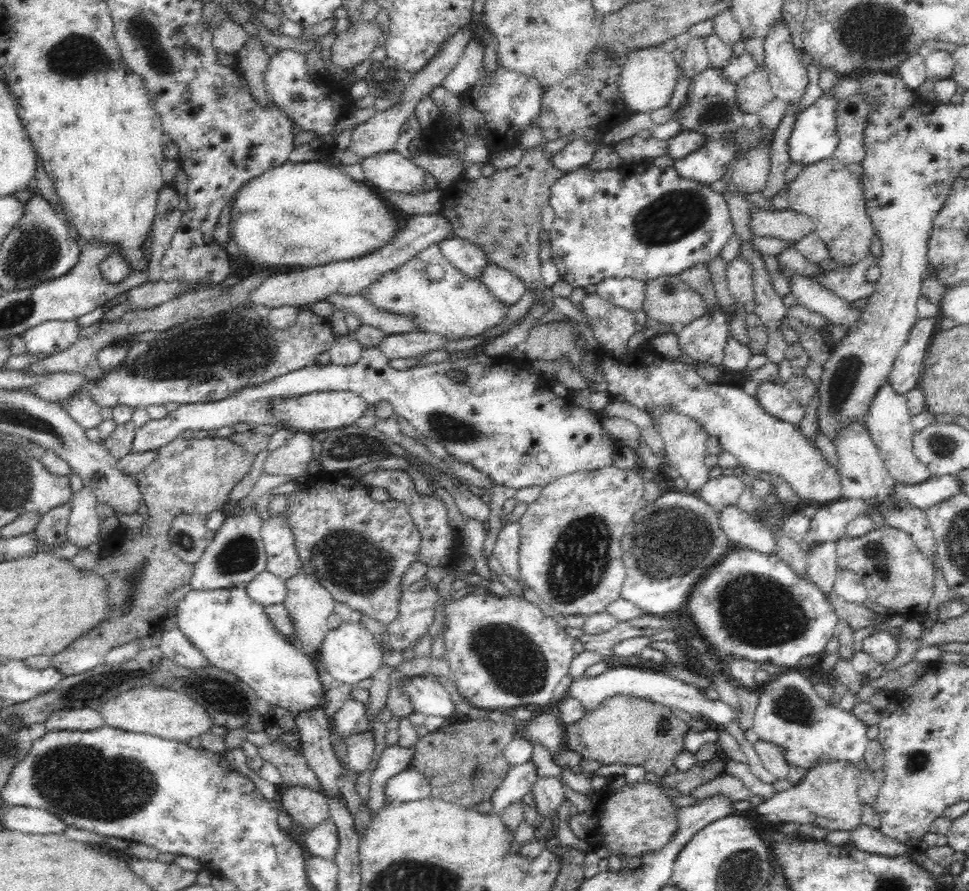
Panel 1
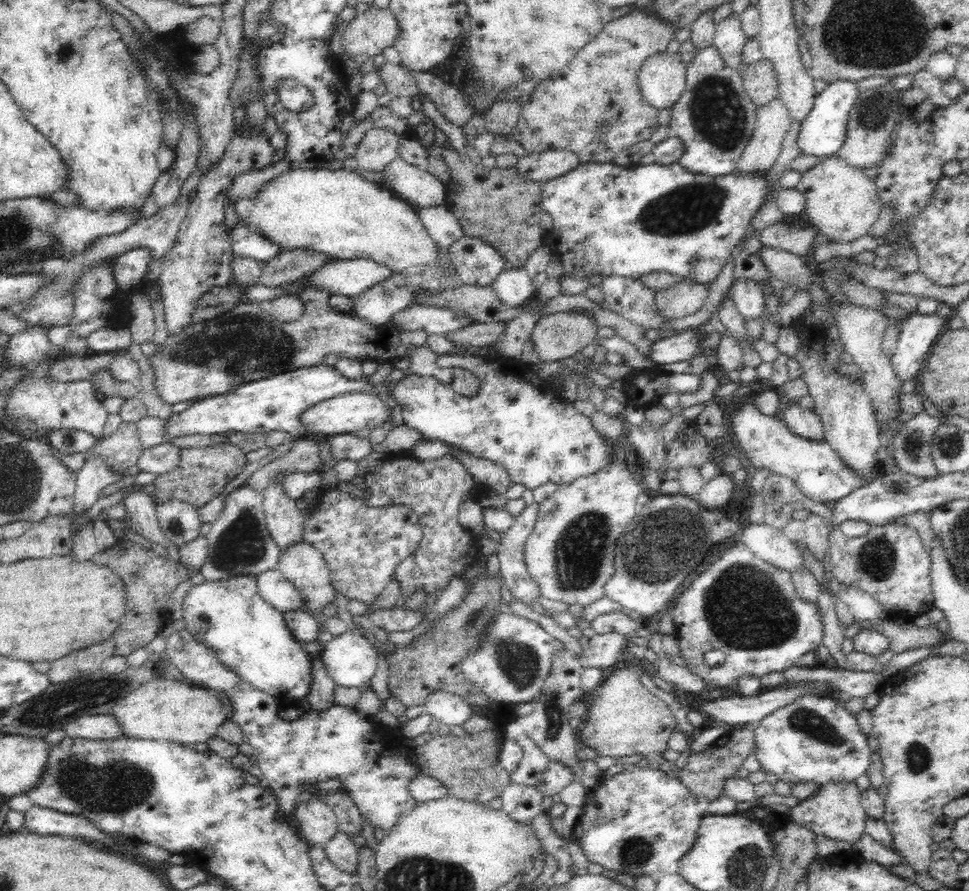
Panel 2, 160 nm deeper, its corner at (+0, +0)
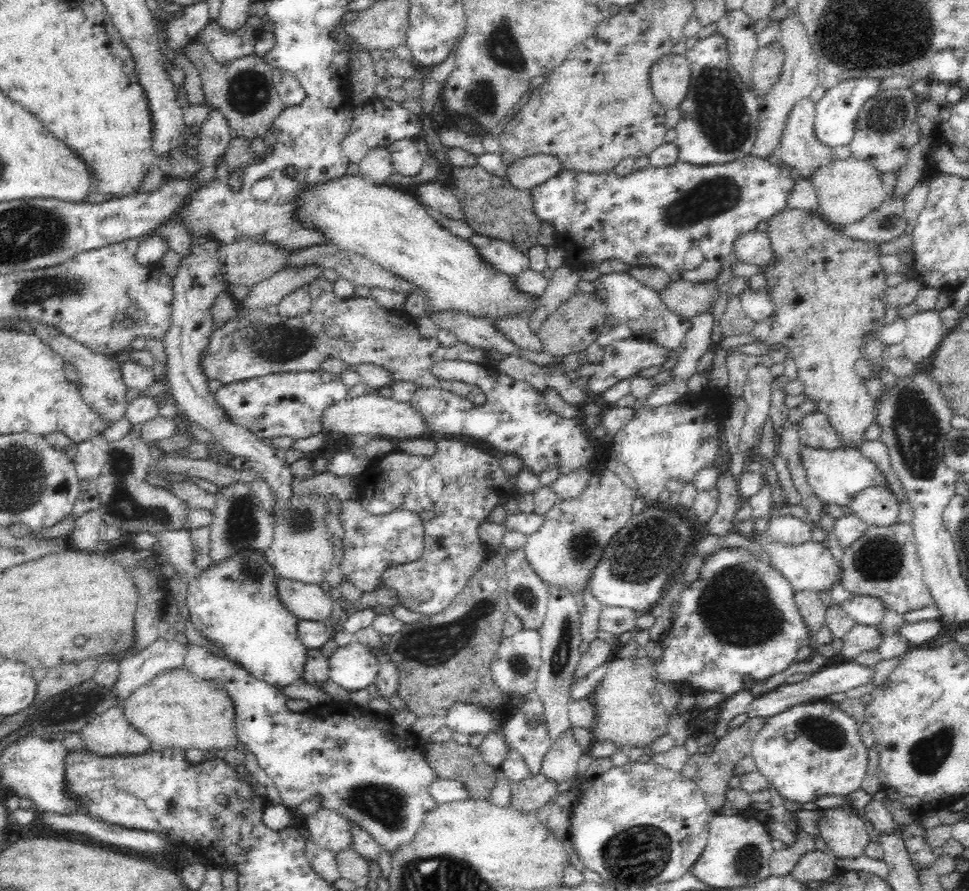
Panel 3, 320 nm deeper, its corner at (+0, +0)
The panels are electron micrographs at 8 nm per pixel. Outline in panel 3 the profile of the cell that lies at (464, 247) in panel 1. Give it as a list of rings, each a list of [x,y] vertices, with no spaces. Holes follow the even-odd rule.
[[[474,233],[474,236],[470,236],[468,241],[478,249],[480,257],[486,263],[490,263],[497,272],[516,276],[529,269],[530,258],[528,255],[506,241],[476,233]]]

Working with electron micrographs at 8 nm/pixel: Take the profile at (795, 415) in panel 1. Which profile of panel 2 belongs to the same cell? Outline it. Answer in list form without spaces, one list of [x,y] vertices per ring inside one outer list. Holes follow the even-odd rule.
[[[790,400],[788,408],[784,412],[783,422],[796,436],[818,442],[825,441],[825,429],[821,417],[812,409],[802,408],[797,401]]]

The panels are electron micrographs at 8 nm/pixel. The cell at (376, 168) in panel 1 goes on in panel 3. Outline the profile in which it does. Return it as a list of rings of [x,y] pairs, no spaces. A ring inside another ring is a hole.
[[[426,181],[416,185],[416,196],[424,206],[437,210],[446,218],[465,220],[462,205],[449,186],[435,181]]]

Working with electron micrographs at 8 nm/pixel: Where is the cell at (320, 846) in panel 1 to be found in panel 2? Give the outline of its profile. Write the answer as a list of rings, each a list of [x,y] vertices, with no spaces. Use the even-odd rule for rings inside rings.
[[[339,830],[322,848],[338,870],[349,875],[358,870],[358,846],[346,833]]]

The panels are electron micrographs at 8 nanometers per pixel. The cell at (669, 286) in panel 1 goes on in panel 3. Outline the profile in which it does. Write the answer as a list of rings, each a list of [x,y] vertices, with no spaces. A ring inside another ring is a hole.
[[[678,280],[671,281],[659,294],[671,312],[692,319],[713,308],[717,287],[714,281],[692,283]]]

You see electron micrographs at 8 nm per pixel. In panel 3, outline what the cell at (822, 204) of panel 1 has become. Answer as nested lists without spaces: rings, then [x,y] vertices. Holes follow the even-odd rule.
[[[852,156],[820,166],[808,178],[812,181],[812,186],[816,188],[816,197],[820,202],[820,208],[817,210],[819,216],[824,221],[828,221],[832,227],[840,230],[868,216],[890,194],[888,187],[880,179],[880,173],[872,166],[872,163],[858,160]]]

